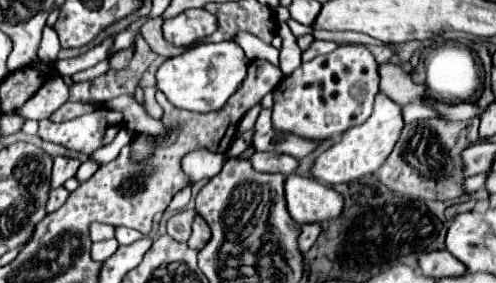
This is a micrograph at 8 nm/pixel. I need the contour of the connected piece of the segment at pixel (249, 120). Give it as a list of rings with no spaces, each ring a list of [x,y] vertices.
[[[260,103],[250,109],[238,123],[237,132],[242,133],[252,129],[261,110]]]

